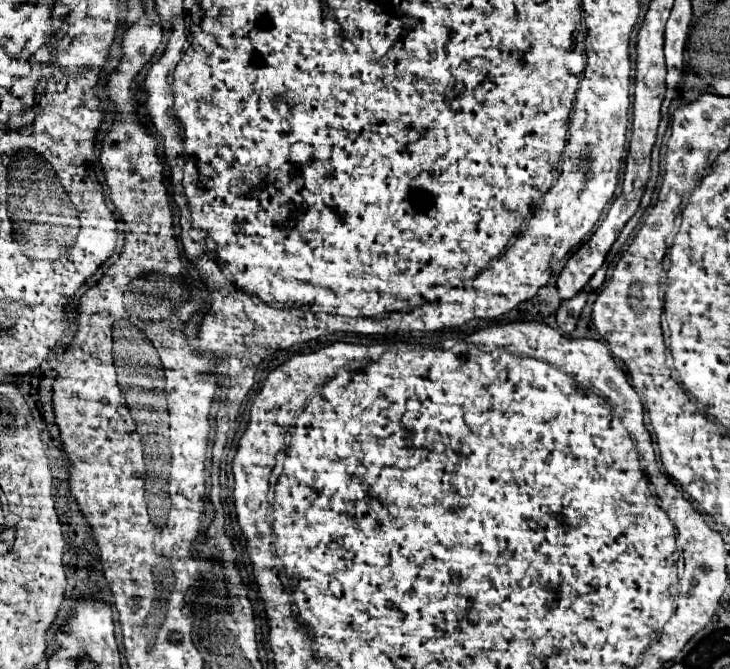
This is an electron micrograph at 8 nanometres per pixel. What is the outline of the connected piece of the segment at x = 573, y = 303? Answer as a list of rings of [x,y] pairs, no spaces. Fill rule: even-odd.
[[[583,293],[575,295],[573,299],[561,301],[561,305],[557,309],[557,325],[563,333],[571,333],[575,329],[575,323],[579,319],[579,313],[581,313],[585,301],[587,301],[587,295],[583,295]]]

